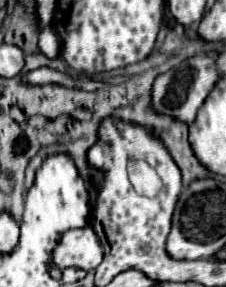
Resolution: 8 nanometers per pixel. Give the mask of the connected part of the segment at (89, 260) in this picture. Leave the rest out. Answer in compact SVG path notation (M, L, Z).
M90 225L66 231L50 259L50 263L58 265L60 269L78 267L84 271L96 269L100 261L102 261L102 247Z

